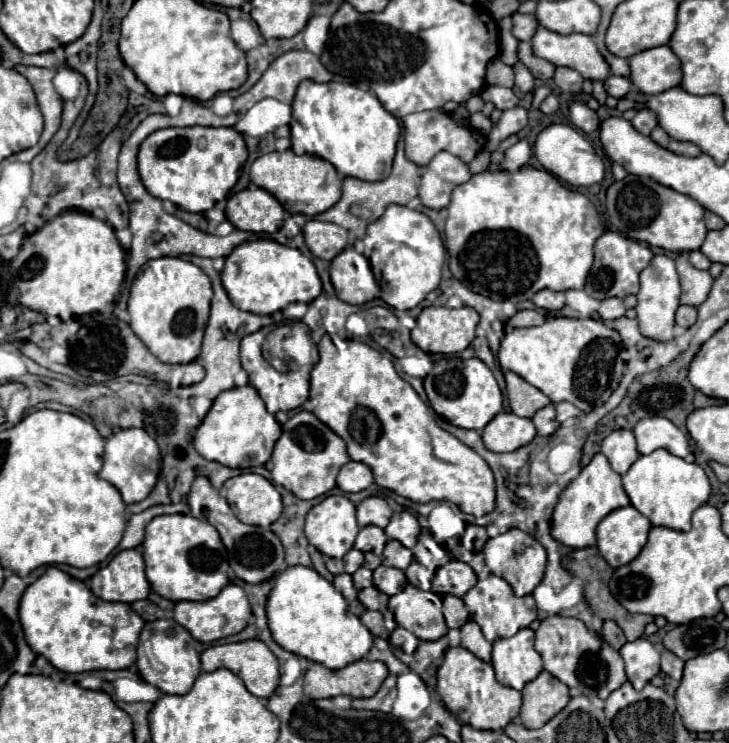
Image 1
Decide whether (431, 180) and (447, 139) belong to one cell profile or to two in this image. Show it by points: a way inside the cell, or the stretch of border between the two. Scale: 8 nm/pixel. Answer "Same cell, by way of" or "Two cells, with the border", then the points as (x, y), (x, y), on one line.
Two cells, with the border (426, 166), (440, 151), (449, 151), (452, 155), (456, 155), (456, 157), (469, 164)

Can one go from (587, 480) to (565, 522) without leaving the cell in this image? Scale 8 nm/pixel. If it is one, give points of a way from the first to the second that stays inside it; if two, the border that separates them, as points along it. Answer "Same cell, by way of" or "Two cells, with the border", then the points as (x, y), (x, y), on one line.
Same cell, by way of (578, 500)

